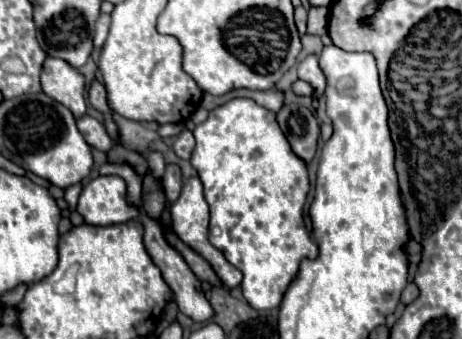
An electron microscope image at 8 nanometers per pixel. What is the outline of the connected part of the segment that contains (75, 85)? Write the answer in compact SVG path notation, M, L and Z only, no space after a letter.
M48 57L42 67L40 83L42 91L54 101L68 107L76 119L80 119L86 113L84 77L76 69L72 69L66 61Z

